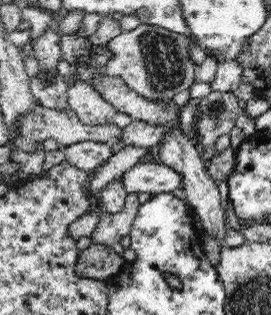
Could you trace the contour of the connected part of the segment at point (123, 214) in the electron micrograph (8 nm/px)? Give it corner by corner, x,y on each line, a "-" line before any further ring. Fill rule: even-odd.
127,194
125,208
120,213
108,214
103,212
98,225
89,236
91,243
112,246
114,243
118,243
124,235
128,235
143,198
142,195

